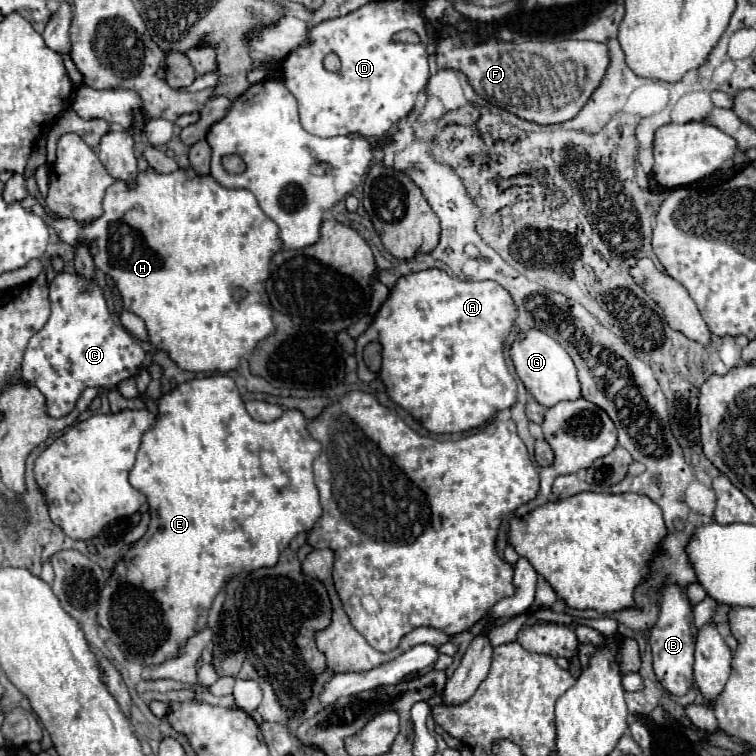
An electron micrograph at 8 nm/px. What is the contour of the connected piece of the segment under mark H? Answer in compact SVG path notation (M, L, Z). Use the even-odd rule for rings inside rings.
M148 167L146 171L138 173L134 187L130 187L124 181L116 181L114 185L110 185L106 189L106 193L104 193L104 199L102 199L104 215L100 219L96 219L94 223L90 223L90 225L80 225L80 223L76 223L72 219L60 219L60 217L50 219L46 215L44 207L38 205L34 197L26 197L22 201L22 207L32 211L32 213L36 213L36 215L40 215L48 225L52 225L56 229L58 237L64 243L74 247L78 241L86 241L90 245L92 257L94 257L94 265L116 281L116 287L118 287L120 295L122 295L122 301L124 301L124 309L136 313L146 323L148 339L150 339L152 347L166 351L178 363L178 367L182 367L182 369L188 369L188 371L194 371L194 373L218 373L218 371L226 373L226 371L232 371L238 365L240 357L244 357L246 353L252 353L252 349L256 347L258 341L262 341L262 339L266 339L268 335L274 333L272 307L270 307L270 299L266 295L266 279L270 275L270 261L272 261L272 257L282 251L282 241L280 241L280 233L278 233L276 223L272 223L272 219L268 219L264 215L264 211L260 211L260 205L256 203L256 197L248 189L228 189L228 187L222 187L212 175L188 177L188 173L184 169L178 169L174 173L164 175L164 173L158 173L152 167ZM238 287L246 289L246 297L236 303L232 293Z

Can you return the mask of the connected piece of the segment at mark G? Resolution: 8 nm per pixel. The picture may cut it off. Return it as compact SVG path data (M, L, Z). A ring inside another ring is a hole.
M534 329L520 333L510 347L510 359L516 367L516 375L540 405L554 407L560 401L572 401L580 397L576 367L564 347L560 347L560 343L556 343L550 335Z

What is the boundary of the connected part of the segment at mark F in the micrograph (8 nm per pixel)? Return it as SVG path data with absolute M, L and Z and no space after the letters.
M446 25L444 37L436 47L436 63L440 69L462 71L474 91L492 105L526 121L552 125L572 119L588 101L588 95L592 95L606 73L608 49L594 41L528 41L512 45L490 39L488 43L476 45L472 33L460 35L452 25Z

